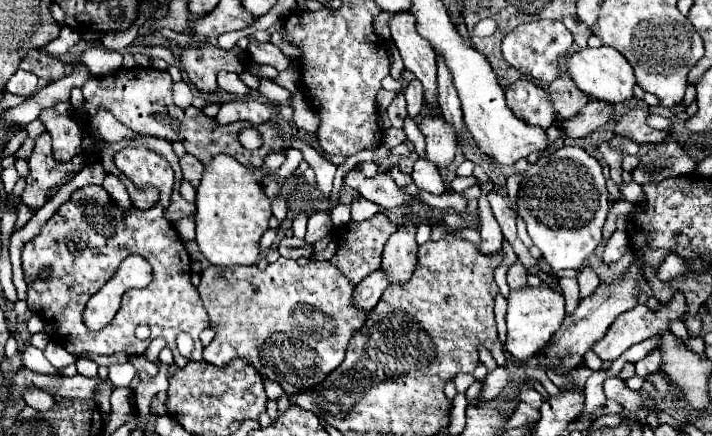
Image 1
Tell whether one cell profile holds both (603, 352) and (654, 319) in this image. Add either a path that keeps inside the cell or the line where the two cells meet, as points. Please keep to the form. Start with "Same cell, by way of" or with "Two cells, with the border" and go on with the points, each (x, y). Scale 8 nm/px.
Same cell, by way of (647, 332)

